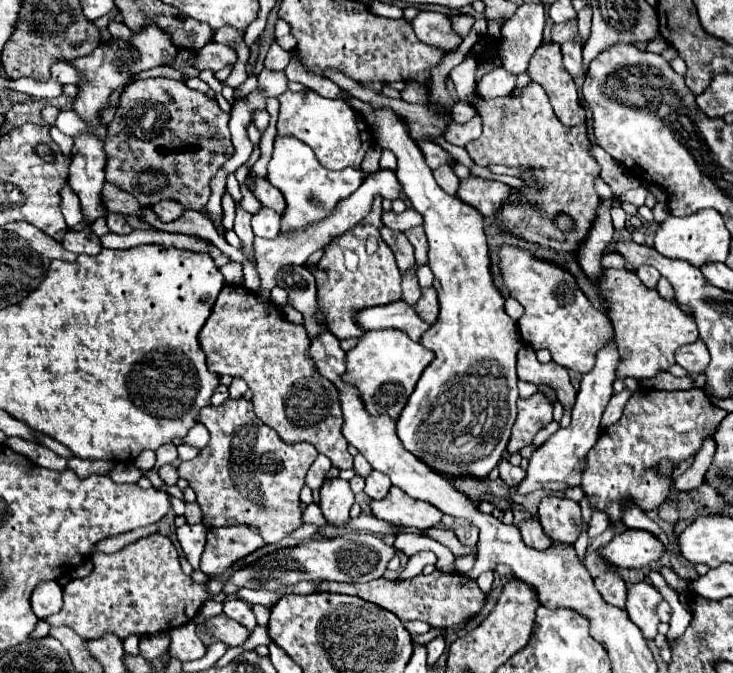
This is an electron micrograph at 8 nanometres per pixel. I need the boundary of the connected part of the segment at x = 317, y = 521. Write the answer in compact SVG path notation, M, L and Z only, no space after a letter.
M311 503L311 505L303 511L303 521L305 521L305 523L313 523L313 525L317 525L317 527L327 525L327 519L323 517L319 505L315 505L315 503Z

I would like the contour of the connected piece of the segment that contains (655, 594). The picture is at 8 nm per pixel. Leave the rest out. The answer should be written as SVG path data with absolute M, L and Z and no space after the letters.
M639 581L639 583L629 585L629 589L627 589L625 605L627 605L629 619L635 621L635 625L643 631L643 635L647 639L655 639L657 635L659 619L655 615L655 607L661 601L663 601L661 593L651 583Z

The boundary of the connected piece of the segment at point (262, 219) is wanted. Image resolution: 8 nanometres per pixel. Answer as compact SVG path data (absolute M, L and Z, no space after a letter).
M263 207L257 215L253 215L253 233L257 237L265 237L265 239L273 239L279 235L279 225L281 225L281 215L275 213L273 209Z

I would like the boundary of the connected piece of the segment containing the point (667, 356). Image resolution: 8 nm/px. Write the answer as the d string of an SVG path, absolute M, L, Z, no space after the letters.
M605 269L605 285L609 285L609 309L613 309L613 325L617 325L617 347L621 349L621 369L617 377L649 379L675 365L675 351L681 345L697 341L697 325L675 299L663 299L657 289L641 285L633 271Z

